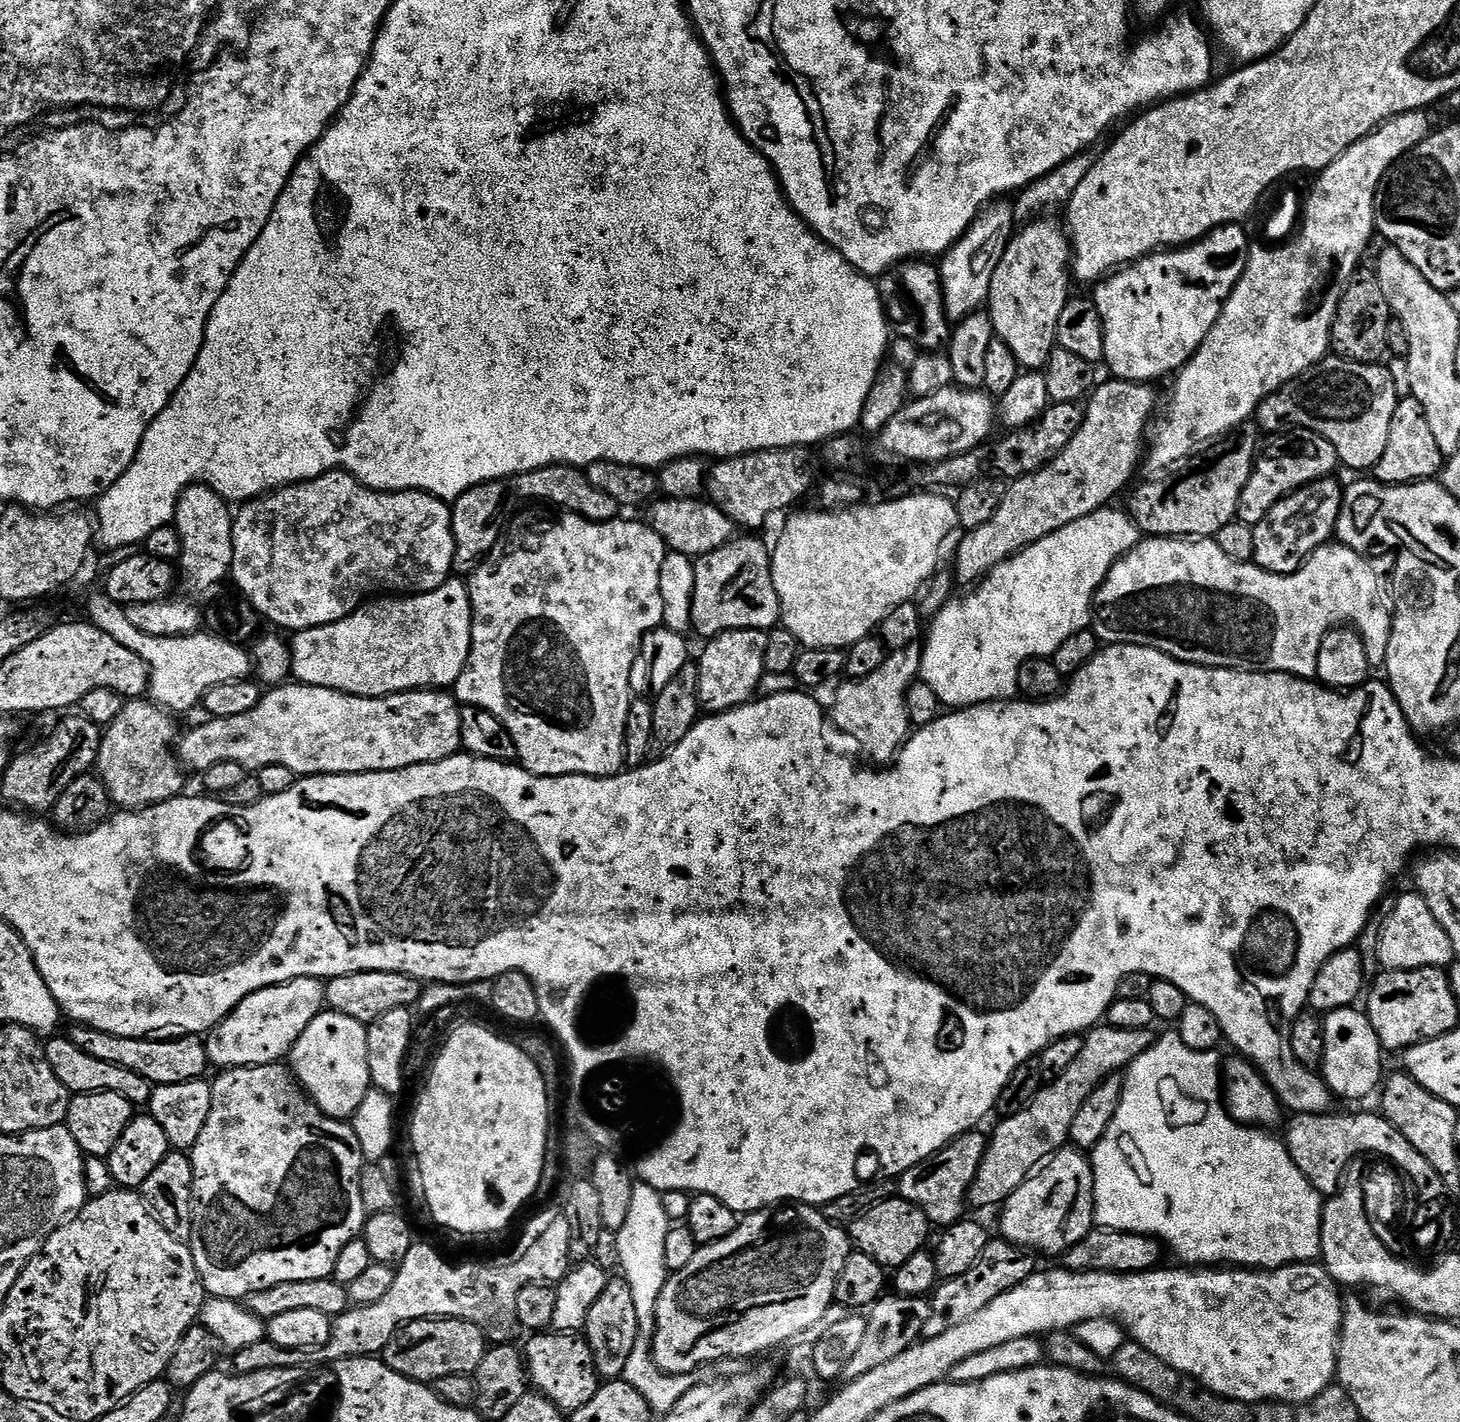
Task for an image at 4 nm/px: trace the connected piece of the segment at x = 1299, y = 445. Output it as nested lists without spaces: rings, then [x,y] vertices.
[[[1305,428],[1299,429],[1299,431],[1292,430],[1289,433],[1289,436],[1280,434],[1269,439],[1272,441],[1269,444],[1267,441],[1263,445],[1262,451],[1257,455],[1256,464],[1252,467],[1252,473],[1250,474],[1250,482],[1246,482],[1246,490],[1242,490],[1242,498],[1238,502],[1238,510],[1236,511],[1237,517],[1243,524],[1255,526],[1258,522],[1262,522],[1262,518],[1266,518],[1268,511],[1279,500],[1286,498],[1292,492],[1297,492],[1302,486],[1329,479],[1335,473],[1332,471],[1338,468],[1334,446],[1330,446],[1330,442],[1326,442],[1326,438],[1322,438],[1322,434],[1314,434]]]

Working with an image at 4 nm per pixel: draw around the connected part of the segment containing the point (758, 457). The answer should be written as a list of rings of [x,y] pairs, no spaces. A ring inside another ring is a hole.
[[[807,447],[771,448],[768,452],[747,452],[744,456],[721,459],[711,465],[706,476],[706,496],[709,501],[719,507],[732,519],[736,526],[744,530],[760,528],[775,512],[783,508],[791,509],[812,488],[812,479],[816,476],[816,468],[812,465],[812,456]]]

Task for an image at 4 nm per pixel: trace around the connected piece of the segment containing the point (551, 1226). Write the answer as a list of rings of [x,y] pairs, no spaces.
[[[563,1207],[548,1208],[540,1212],[524,1228],[520,1241],[509,1256],[501,1260],[476,1260],[473,1264],[451,1264],[440,1257],[436,1248],[414,1242],[410,1254],[396,1268],[394,1286],[374,1306],[349,1307],[347,1312],[332,1320],[330,1342],[321,1348],[308,1351],[286,1350],[273,1340],[263,1339],[246,1346],[231,1357],[232,1364],[241,1376],[258,1370],[275,1368],[311,1368],[332,1366],[337,1360],[355,1356],[379,1357],[384,1347],[396,1336],[396,1331],[411,1320],[447,1318],[477,1324],[484,1332],[485,1341],[492,1344],[511,1344],[521,1331],[518,1322],[518,1290],[527,1284],[559,1282],[568,1272],[570,1258],[570,1222]]]

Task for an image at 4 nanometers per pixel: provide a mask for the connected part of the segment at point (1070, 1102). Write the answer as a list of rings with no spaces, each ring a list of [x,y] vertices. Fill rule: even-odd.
[[[1097,1026],[1084,1036],[1084,1045],[1082,1051],[1078,1054],[1078,1059],[1070,1065],[1067,1070],[1060,1075],[1057,1080],[1045,1083],[1040,1089],[1040,1093],[1030,1102],[1028,1108],[1023,1108],[1018,1114],[1003,1117],[996,1128],[996,1133],[991,1133],[988,1149],[982,1158],[982,1166],[978,1166],[978,1174],[968,1191],[967,1203],[976,1208],[992,1208],[1003,1205],[1005,1200],[1026,1182],[1028,1177],[1033,1175],[1049,1158],[1056,1155],[1069,1143],[1068,1131],[1070,1122],[1074,1122],[1078,1115],[1078,1106],[1090,1098],[1090,1094],[1106,1078],[1123,1073],[1129,1064],[1133,1064],[1139,1056],[1146,1054],[1154,1042],[1152,1028],[1143,1028],[1142,1030],[1122,1030],[1111,1026]]]

